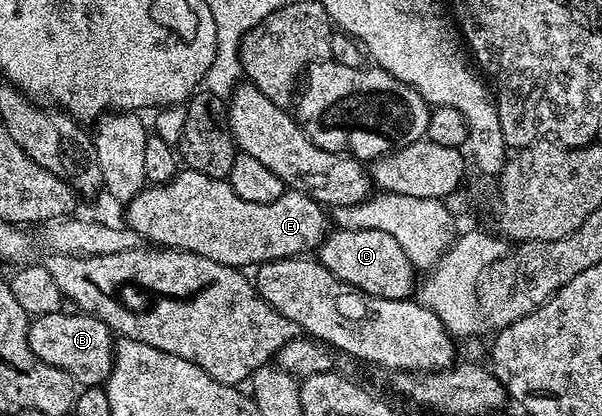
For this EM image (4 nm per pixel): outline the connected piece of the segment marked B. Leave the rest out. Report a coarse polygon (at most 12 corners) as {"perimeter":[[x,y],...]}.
{"perimeter":[[63,310],[30,321],[28,346],[80,386],[105,385],[115,333]]}

